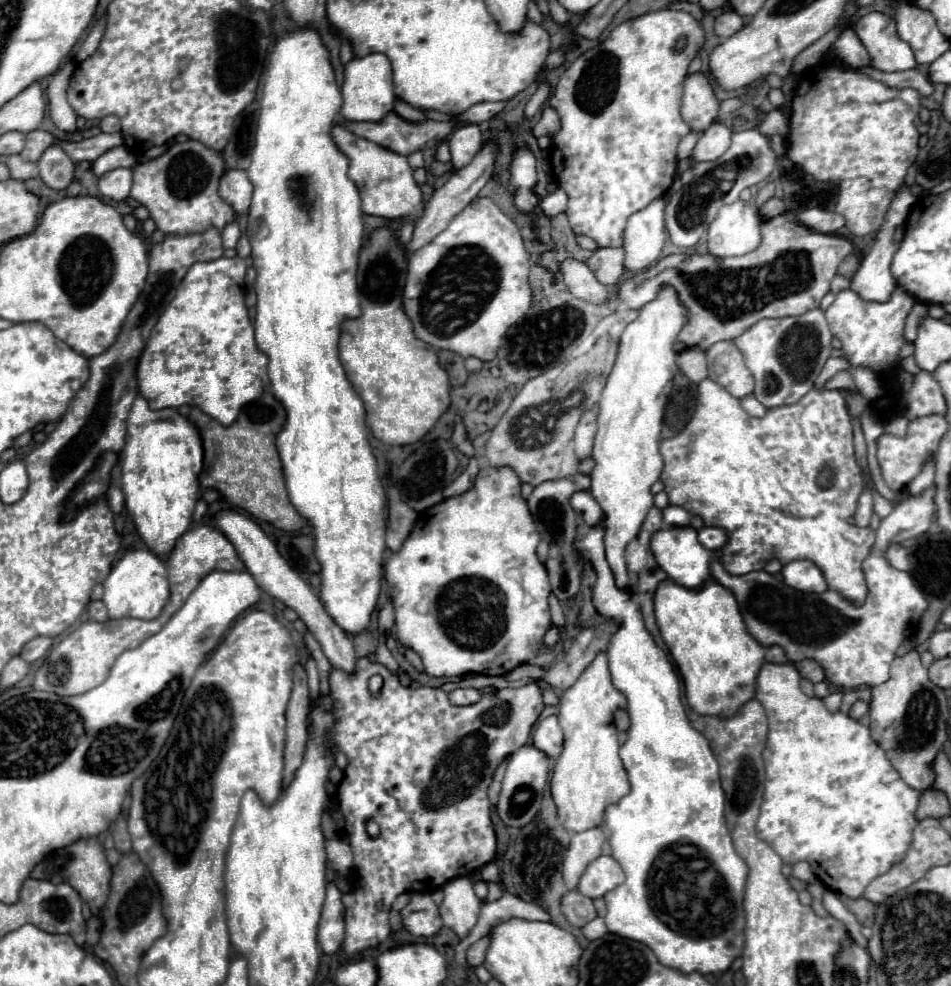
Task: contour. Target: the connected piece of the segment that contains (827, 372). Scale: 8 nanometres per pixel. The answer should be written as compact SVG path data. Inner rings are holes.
M829 358L829 360L827 360L827 364L823 366L823 370L821 370L819 378L815 380L815 386L817 386L817 388L823 388L823 384L825 384L831 376L835 376L837 372L847 370L847 368L849 368L847 360L843 360L843 358Z

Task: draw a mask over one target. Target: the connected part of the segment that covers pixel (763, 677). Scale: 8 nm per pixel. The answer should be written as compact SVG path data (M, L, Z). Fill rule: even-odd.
M763 664L759 676L757 676L757 694L755 698L763 704L765 712L767 712L767 718L769 718L769 734L767 734L767 744L765 744L765 750L763 750L763 760L765 760L765 774L767 774L767 780L765 780L765 792L763 792L763 804L761 804L761 816L757 820L757 834L763 842L767 842L781 858L785 864L797 864L797 862L809 862L809 864L817 864L819 868L813 868L815 876L831 890L839 892L839 894L845 894L849 898L861 898L865 888L869 886L871 880L875 880L877 876L885 874L887 870L891 870L895 864L899 864L907 850L909 850L909 844L913 840L913 830L917 826L917 818L915 818L915 812L917 812L917 804L919 804L919 796L921 792L907 786L899 772L891 766L885 750L871 738L871 730L867 726L863 726L859 720L843 714L843 712L829 712L823 704L821 698L811 698L811 696L805 696L799 688L799 682L801 682L801 676L799 672L795 670L795 666L791 664L785 664L785 666L779 666L779 664Z

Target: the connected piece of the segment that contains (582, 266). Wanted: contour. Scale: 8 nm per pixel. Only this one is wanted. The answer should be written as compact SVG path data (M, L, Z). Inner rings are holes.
M565 258L559 264L559 270L563 274L567 290L571 290L571 294L575 294L577 298L583 298L595 304L607 302L607 286L597 282L595 274L591 274L585 262L575 260L575 258Z

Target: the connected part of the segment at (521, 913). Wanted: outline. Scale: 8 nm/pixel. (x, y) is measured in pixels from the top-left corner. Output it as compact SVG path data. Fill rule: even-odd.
M501 879L497 884L501 886L503 898L499 898L499 900L495 900L495 902L485 902L485 904L481 906L479 920L477 920L475 928L471 930L471 936L467 936L465 940L461 940L461 942L455 946L455 962L461 964L461 966L467 966L467 960L465 960L467 948L469 948L473 942L477 942L479 938L487 936L489 930L491 930L491 926L495 926L497 922L503 922L503 920L509 920L509 918L543 920L543 922L549 920L549 914L547 914L539 904L525 902L525 900L513 896L511 892L507 892Z

